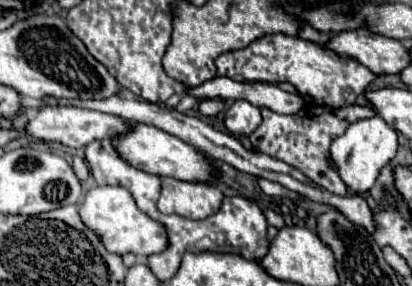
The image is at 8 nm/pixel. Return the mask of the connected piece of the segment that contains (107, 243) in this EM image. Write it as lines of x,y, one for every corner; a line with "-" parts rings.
92,187
86,197
84,203
80,205
80,217
84,221
86,227
90,227
92,231
96,231
104,243
104,247
110,253
116,255
126,255
126,253
134,253
134,255
156,255
158,251
166,249
166,229
150,219
146,213
142,213
136,203
134,197
130,195
130,191
126,191
124,187

